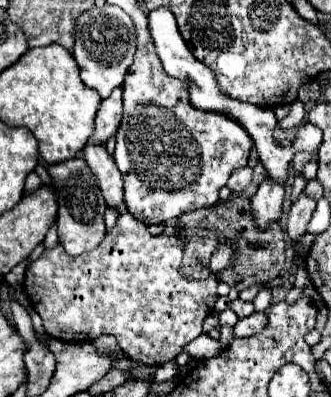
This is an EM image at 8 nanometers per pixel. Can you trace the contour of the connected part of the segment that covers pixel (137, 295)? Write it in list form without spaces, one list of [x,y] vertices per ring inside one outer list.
[[[123,211],[119,213],[115,227],[107,231],[105,239],[89,253],[73,257],[67,255],[61,245],[45,249],[43,255],[25,271],[25,291],[33,303],[33,309],[43,319],[43,329],[49,337],[59,341],[93,341],[101,335],[113,335],[127,357],[159,367],[175,359],[187,343],[201,335],[203,319],[213,311],[219,297],[217,273],[231,267],[235,261],[235,251],[231,245],[227,245],[227,241],[223,241],[210,260],[211,277],[205,281],[187,281],[181,275],[183,245],[183,235],[151,235],[141,221]]]

